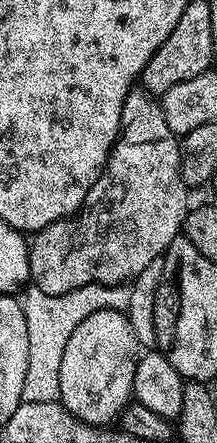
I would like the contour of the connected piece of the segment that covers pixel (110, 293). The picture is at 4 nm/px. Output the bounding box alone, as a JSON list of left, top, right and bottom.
[21,284,130,403]

